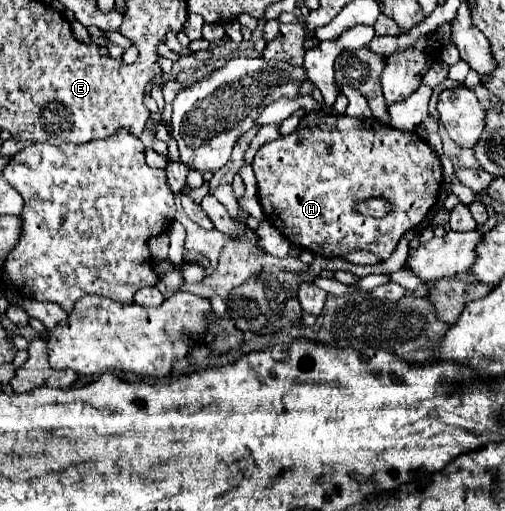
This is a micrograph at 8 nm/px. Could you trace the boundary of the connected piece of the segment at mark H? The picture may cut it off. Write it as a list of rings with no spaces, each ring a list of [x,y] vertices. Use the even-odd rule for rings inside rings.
[[[325,110],[307,112],[301,120],[301,126],[295,132],[263,144],[255,154],[251,166],[255,170],[257,196],[265,218],[291,244],[323,258],[335,258],[355,250],[367,250],[379,256],[381,260],[387,260],[397,248],[401,236],[427,218],[443,186],[443,170],[439,156],[419,134],[395,130],[393,126],[379,124],[379,120],[375,118],[355,120],[351,116],[329,114]],[[287,142],[297,142],[297,160],[295,150],[289,148]],[[367,198],[389,200],[391,212],[385,218],[369,218],[353,212],[353,206]]]

